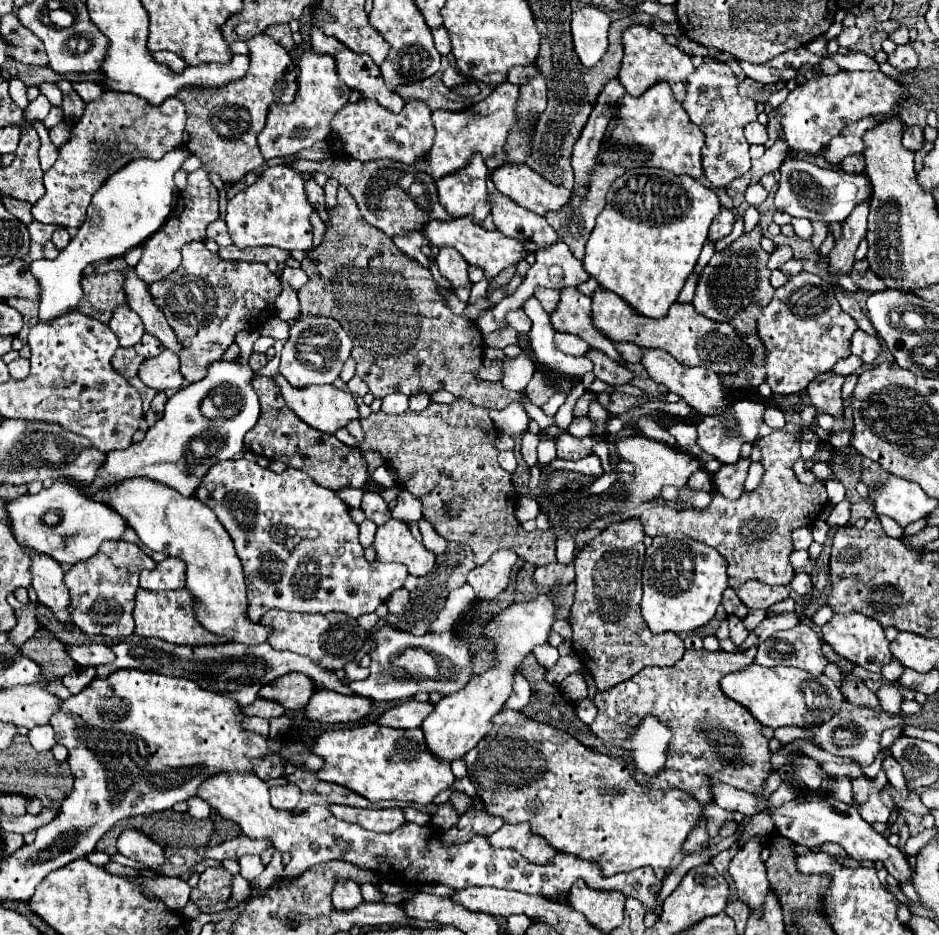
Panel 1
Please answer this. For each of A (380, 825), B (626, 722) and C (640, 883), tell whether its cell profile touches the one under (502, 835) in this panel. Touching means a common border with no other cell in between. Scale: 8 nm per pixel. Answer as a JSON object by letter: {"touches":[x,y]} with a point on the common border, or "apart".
{"A":"apart","B":"apart","C":{"touches":[520,852]}}

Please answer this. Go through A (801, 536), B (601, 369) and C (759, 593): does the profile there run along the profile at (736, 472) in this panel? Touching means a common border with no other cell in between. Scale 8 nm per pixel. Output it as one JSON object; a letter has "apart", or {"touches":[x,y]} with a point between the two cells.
{"A":"apart","B":"apart","C":"apart"}

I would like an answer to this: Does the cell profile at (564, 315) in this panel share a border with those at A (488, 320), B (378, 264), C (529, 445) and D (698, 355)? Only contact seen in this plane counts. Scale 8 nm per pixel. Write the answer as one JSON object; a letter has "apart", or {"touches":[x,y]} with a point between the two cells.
{"A":"apart","B":"apart","C":"apart","D":{"touches":[596,325]}}

